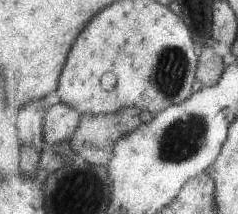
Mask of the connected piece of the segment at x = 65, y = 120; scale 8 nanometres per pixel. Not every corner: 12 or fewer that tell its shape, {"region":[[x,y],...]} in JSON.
{"region":[[52,106],[44,120],[48,146],[71,142],[80,127],[80,110]]}

